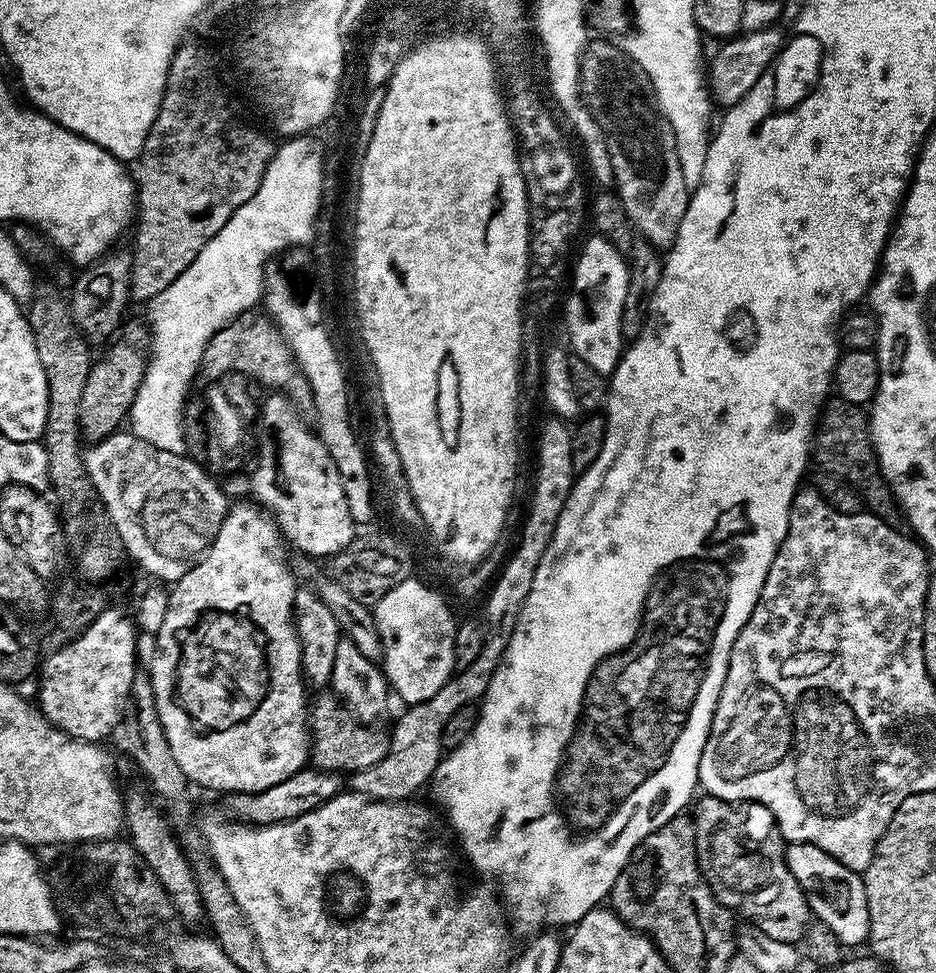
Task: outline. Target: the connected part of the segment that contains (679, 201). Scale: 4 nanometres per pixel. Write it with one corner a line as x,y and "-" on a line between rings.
592,38
584,45
584,53
580,56
580,94
594,122
598,122
600,133
606,142
612,163
614,188
620,197
624,213
628,215
629,224
641,241
654,245
657,250
671,248
678,234
678,226
686,214
690,189
682,178
674,130
668,125
668,119
660,113
647,76
619,43
611,44
608,40

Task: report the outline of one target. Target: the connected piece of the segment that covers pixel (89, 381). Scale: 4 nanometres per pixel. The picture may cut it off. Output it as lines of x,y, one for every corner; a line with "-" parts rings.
129,319
121,327
118,335
107,345
104,357
97,359
86,378
86,386
82,386
82,402
80,403
80,430
83,439
88,442
104,440
107,436
113,436
115,432
121,431
120,424
129,419
132,411
132,403
138,392
138,386
144,377
144,371
148,365
150,355
150,332
143,323

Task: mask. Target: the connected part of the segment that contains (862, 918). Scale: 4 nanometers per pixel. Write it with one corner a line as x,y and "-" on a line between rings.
789,843
786,857
790,874
794,874
804,897
808,899
811,915
819,923
830,926
841,944
863,945
868,939
868,907
863,875
851,872
846,866
842,866
842,862
813,844

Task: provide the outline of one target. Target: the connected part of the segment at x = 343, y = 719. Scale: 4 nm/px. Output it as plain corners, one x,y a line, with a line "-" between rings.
331,691
319,693
316,705
311,705
306,716
306,723
310,733
310,764
311,767
321,768
327,772
341,774
355,774
364,772
367,768
378,766
382,758
388,753
389,737
379,732
379,727
360,723
339,696

